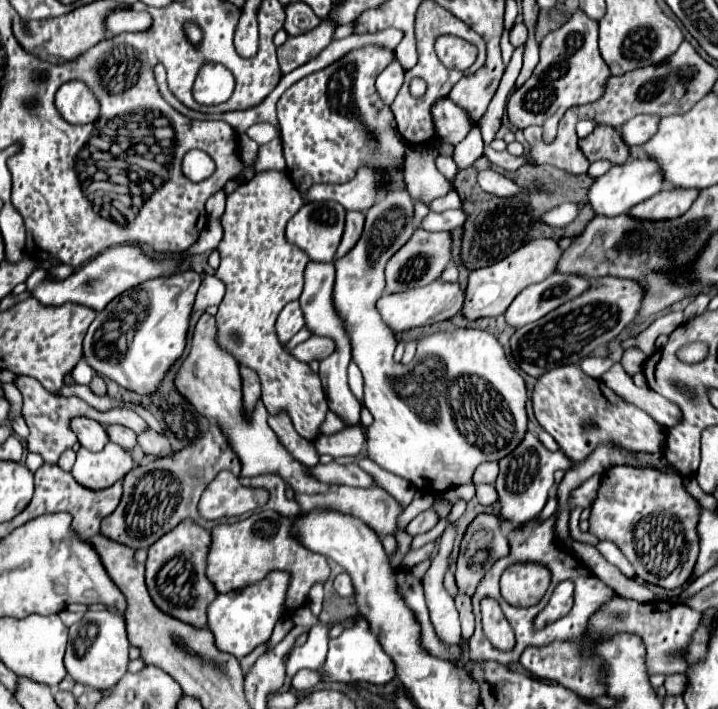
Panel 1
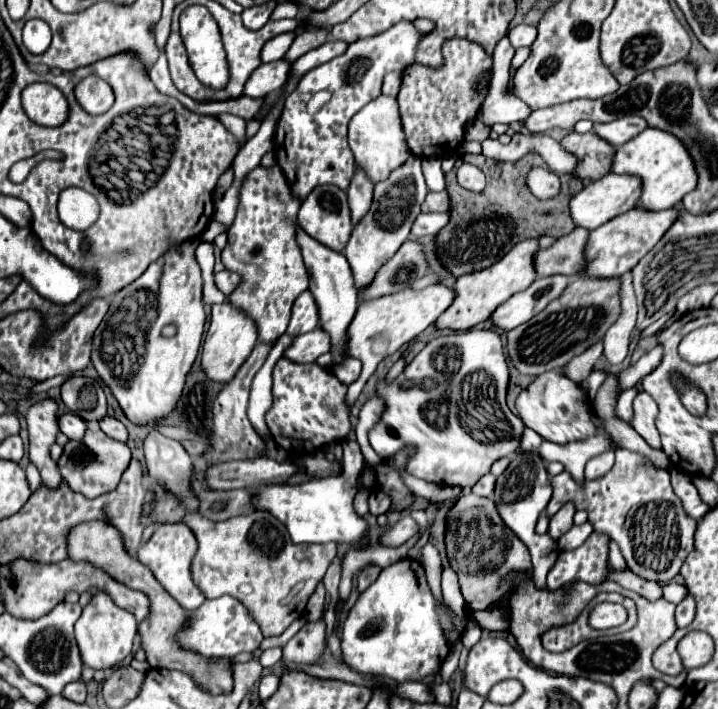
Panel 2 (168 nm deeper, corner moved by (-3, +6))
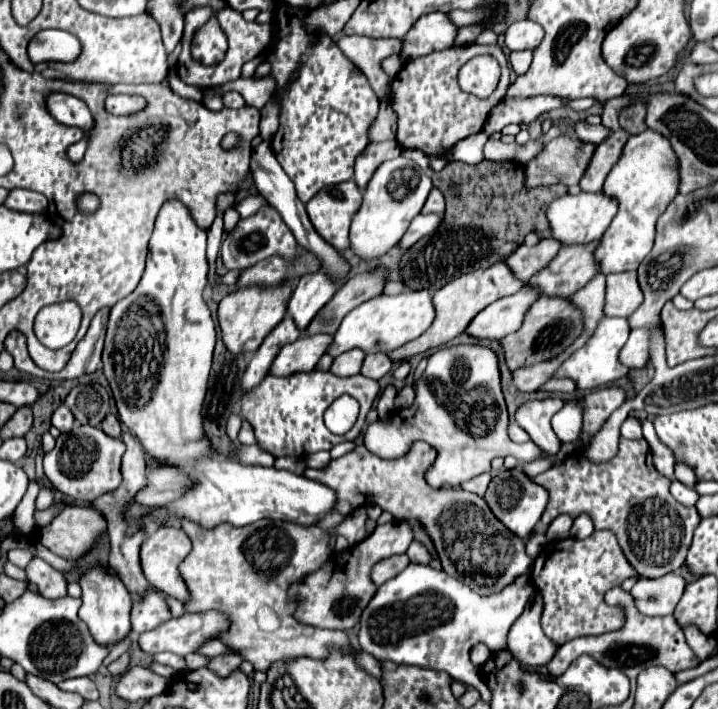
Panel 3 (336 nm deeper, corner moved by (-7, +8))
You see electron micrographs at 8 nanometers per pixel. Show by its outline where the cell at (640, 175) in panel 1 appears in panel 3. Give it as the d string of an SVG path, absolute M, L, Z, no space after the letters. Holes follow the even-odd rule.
M579 193L579 195L563 195L559 199L553 199L547 209L551 239L559 241L563 247L597 241L609 227L615 213L617 213L617 201L605 197L603 193Z

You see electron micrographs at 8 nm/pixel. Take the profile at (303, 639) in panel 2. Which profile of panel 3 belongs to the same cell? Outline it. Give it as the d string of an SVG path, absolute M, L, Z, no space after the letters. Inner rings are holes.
M391 521L379 525L373 531L373 535L369 535L361 543L345 551L333 551L331 557L325 561L325 565L321 565L321 569L305 575L301 581L289 587L287 595L297 603L293 613L295 619L303 625L321 627L321 629L339 629L339 631L353 629L359 623L365 605L369 605L373 593L377 591L377 585L371 581L373 565L387 557L405 553L411 541L413 541L413 531L409 529L407 521Z

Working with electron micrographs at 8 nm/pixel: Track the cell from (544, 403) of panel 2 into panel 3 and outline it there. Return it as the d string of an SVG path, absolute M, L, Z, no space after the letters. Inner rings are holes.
M543 399L543 401L527 401L515 413L515 421L521 429L525 429L531 441L545 451L547 455L559 453L559 439L551 429L551 417L564 405L561 399Z

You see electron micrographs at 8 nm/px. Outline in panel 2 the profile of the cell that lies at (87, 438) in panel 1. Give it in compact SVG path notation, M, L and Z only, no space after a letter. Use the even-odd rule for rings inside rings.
M73 413L61 415L59 417L59 427L69 439L83 439L85 431L87 431L87 423L81 417L73 415Z

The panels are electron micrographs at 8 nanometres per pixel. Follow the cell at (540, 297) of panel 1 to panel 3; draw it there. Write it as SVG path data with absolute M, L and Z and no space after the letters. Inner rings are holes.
M535 287L521 289L515 295L503 297L491 305L487 305L465 329L467 335L475 339L503 339L505 335L517 331L525 317L525 311L537 301L541 295Z

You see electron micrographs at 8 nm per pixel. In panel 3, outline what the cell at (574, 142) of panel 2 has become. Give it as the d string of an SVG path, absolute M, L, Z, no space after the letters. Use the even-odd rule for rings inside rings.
M559 135L543 147L543 153L525 163L525 185L577 185L593 157L595 145Z

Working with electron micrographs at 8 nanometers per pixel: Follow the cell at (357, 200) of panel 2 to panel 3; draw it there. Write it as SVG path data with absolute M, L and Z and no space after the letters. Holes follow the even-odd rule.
M397 139L393 141L383 141L383 143L369 143L355 159L355 183L363 191L373 177L375 169L385 161L385 159L395 159L401 155L401 145L397 145Z

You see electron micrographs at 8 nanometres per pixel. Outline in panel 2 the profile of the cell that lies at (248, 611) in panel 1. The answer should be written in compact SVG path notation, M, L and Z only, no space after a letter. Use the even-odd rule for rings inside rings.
M223 595L219 599L207 599L197 611L189 615L189 627L179 633L179 641L183 647L193 649L205 657L235 657L239 653L253 653L259 649L263 631L243 603L239 603L235 597Z

